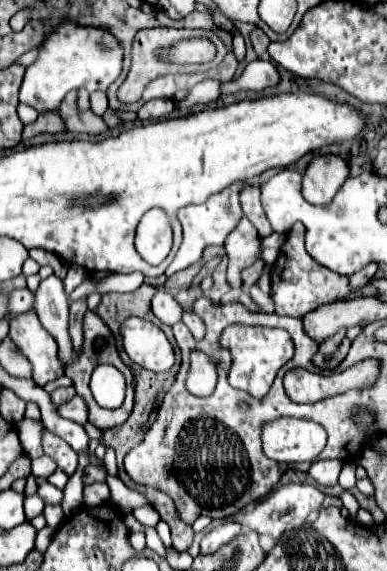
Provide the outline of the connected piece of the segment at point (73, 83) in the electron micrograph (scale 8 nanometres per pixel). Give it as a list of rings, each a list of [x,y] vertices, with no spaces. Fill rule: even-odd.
[[[62,22],[56,32],[44,40],[40,60],[26,68],[19,90],[19,101],[32,106],[38,112],[54,112],[59,106],[61,92],[86,88],[90,94],[96,90],[108,90],[122,72],[124,46],[112,36],[110,30],[94,26],[78,26]]]

